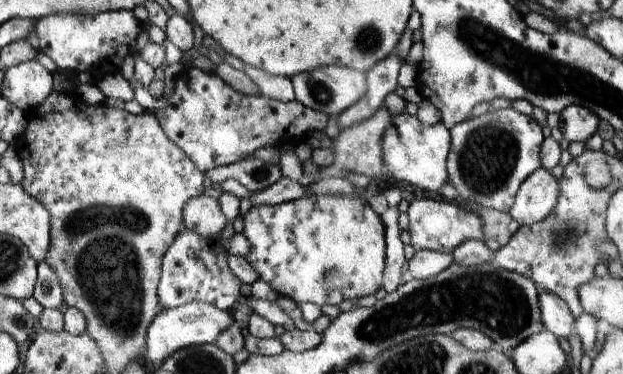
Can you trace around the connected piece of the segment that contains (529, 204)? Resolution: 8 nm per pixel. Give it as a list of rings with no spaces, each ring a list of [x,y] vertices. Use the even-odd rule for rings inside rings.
[[[545,168],[531,173],[520,185],[515,201],[508,211],[512,219],[525,227],[545,219],[556,206],[558,181]]]

